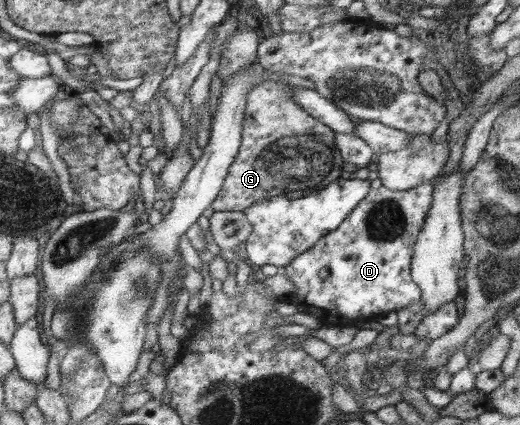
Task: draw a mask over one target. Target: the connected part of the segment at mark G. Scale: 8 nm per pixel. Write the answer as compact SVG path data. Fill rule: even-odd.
M266 80L262 81L262 84L256 85L254 90L248 92L248 104L246 104L246 110L244 110L244 120L242 120L241 146L239 147L235 162L229 167L219 195L211 202L211 207L214 211L231 210L234 212L243 212L250 206L253 206L253 204L261 202L261 200L266 198L273 198L274 196L288 196L291 199L302 198L311 192L326 188L330 183L334 182L334 180L340 178L344 160L338 156L338 152L336 152L336 158L334 158L334 150L330 148L330 146L334 146L333 130L330 130L328 125L322 124L322 121L318 121L316 117L310 116L310 113L306 112L305 109L300 108L300 106L296 104L296 100L290 98L290 89L292 89L292 86L286 84L286 81Z

